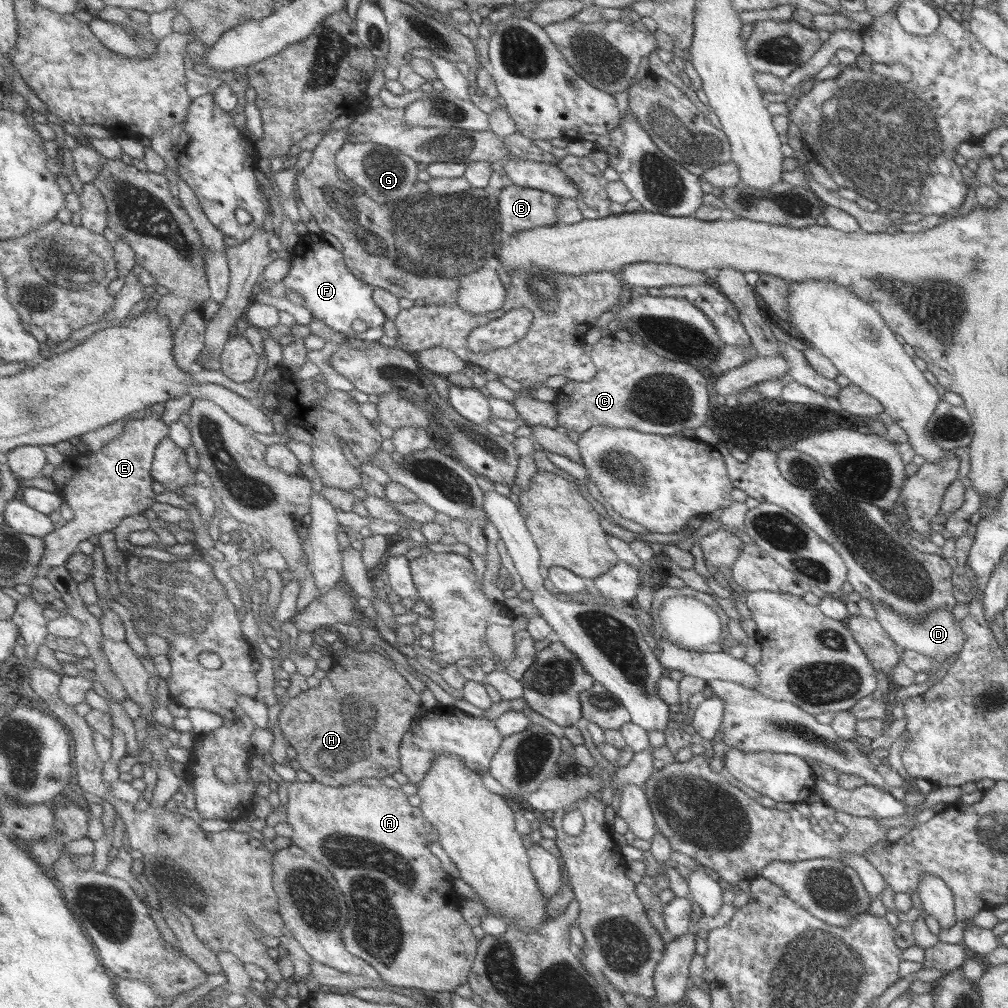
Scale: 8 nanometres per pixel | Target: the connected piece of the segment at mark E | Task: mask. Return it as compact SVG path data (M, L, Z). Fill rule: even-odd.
M150 416L143 420L130 420L121 436L111 440L102 450L76 455L53 472L50 478L55 483L56 492L63 494L75 518L44 538L47 553L38 577L47 576L55 566L66 565L80 552L82 542L115 530L125 518L141 515L144 510L158 504L157 492L154 492L154 484L158 482L153 468L157 450L170 436L170 431L171 427L166 422Z

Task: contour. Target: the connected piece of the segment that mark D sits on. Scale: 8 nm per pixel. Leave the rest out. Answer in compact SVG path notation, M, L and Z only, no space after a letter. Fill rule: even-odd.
M871 602L871 605L872 609L876 612L876 622L884 628L886 634L891 636L892 641L900 650L914 650L916 654L922 654L922 656L926 656L926 658L932 660L932 671L928 673L929 679L927 682L918 685L912 684L907 688L895 688L896 698L894 706L896 706L896 704L900 704L900 702L903 701L905 702L908 698L923 694L932 686L930 680L936 675L944 662L946 662L949 657L953 655L958 656L960 654L960 650L964 648L964 642L966 642L966 635L964 635L964 631L962 631L962 621L954 620L952 612L944 609L936 609L936 611L928 613L922 621L912 623L912 621L904 619L902 615L898 615L896 611L892 611L890 607L886 607L886 604L883 604L883 602Z

